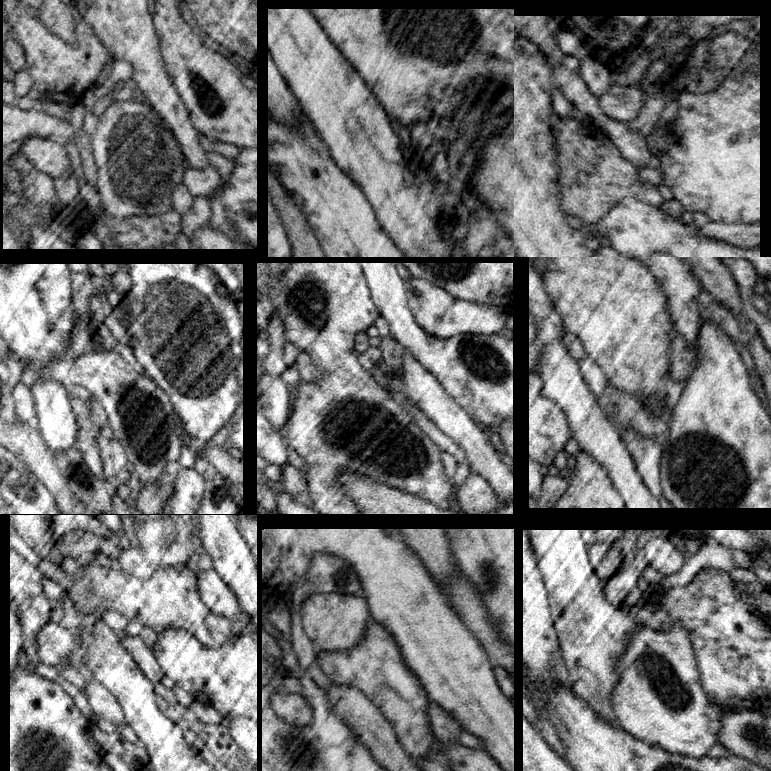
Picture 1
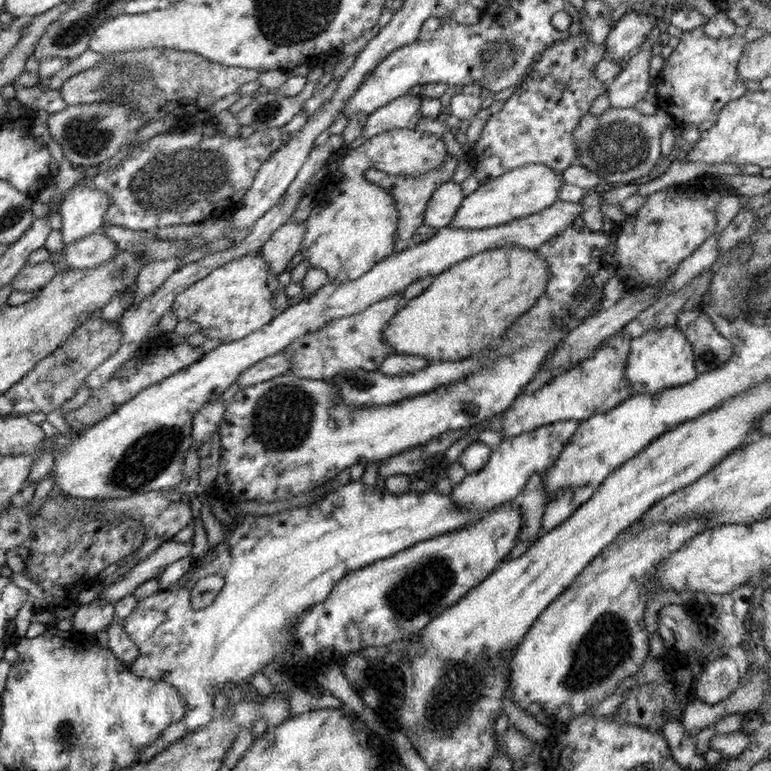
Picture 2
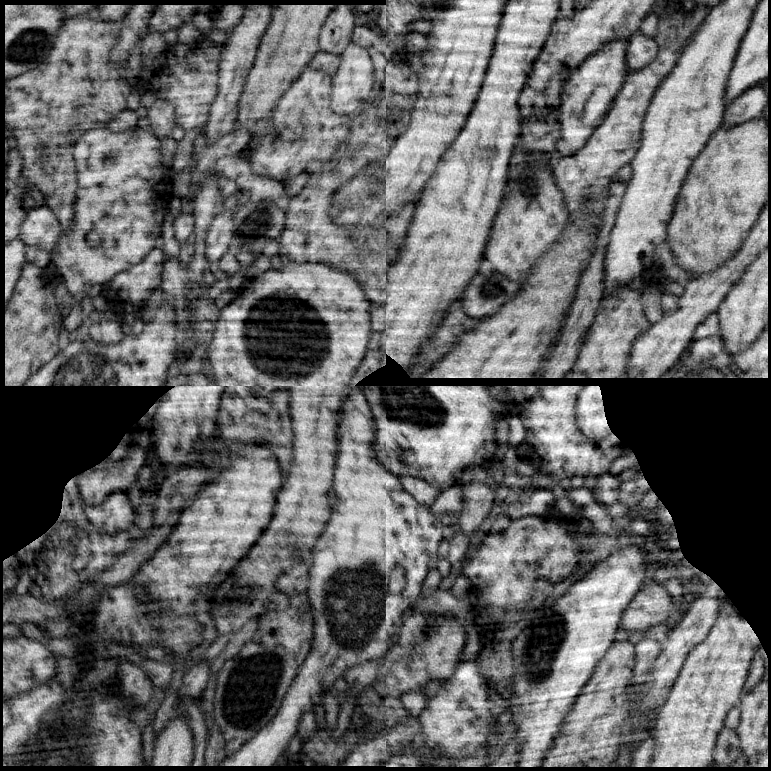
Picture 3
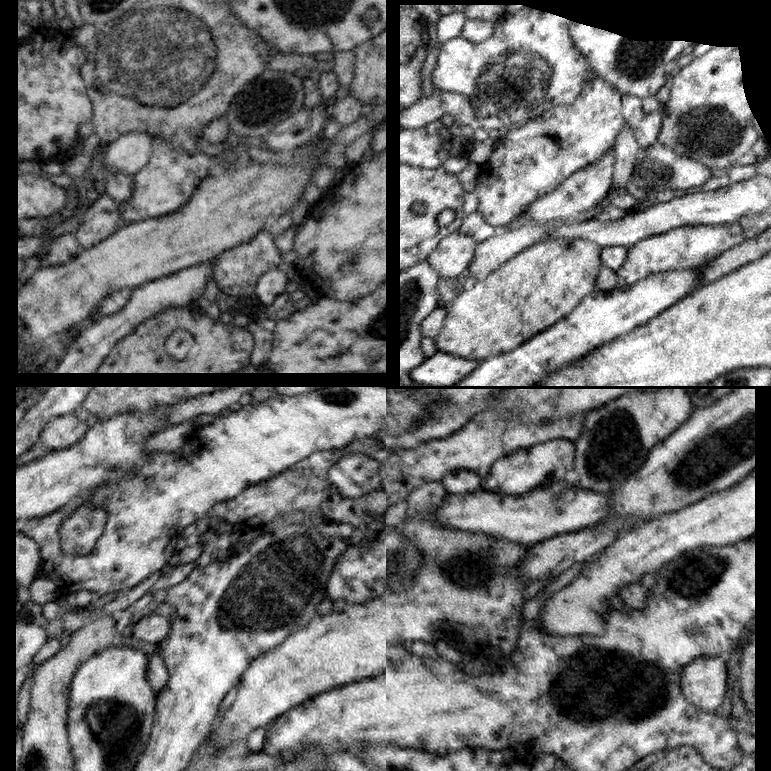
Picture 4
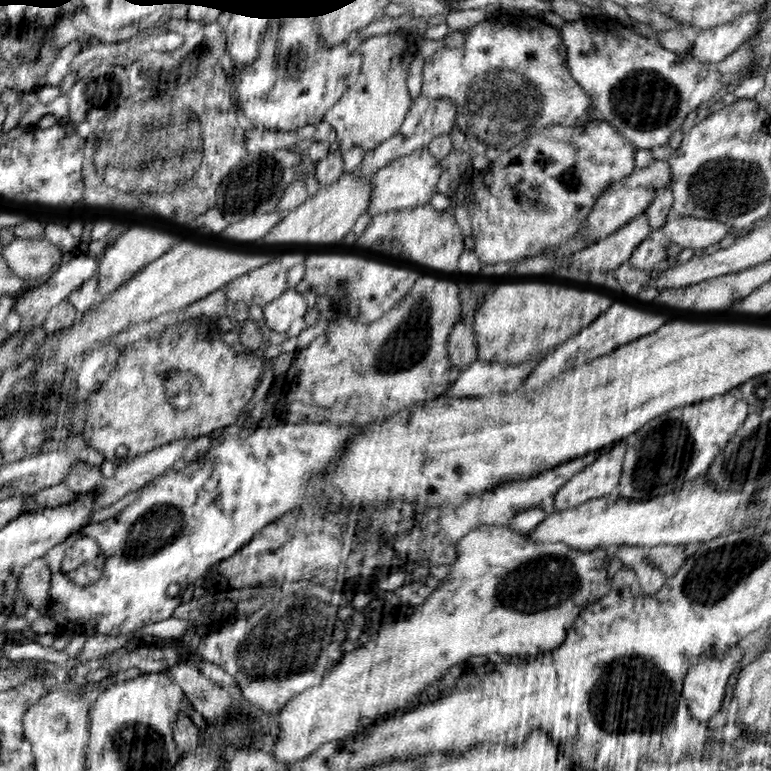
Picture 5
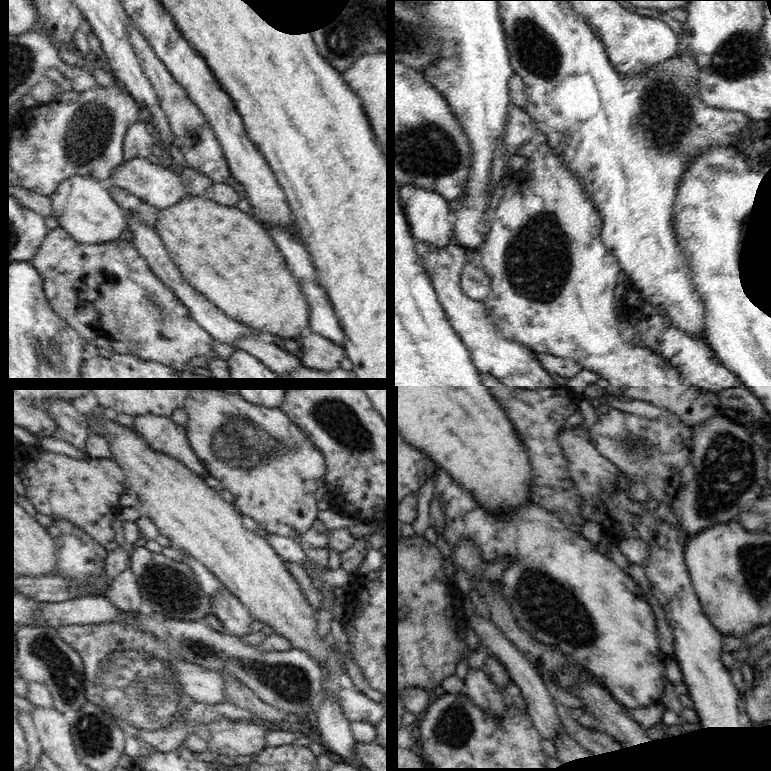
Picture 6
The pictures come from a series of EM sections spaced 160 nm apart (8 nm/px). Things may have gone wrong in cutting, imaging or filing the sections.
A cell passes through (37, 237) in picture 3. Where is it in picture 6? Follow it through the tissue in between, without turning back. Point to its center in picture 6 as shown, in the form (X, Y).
(248, 372)

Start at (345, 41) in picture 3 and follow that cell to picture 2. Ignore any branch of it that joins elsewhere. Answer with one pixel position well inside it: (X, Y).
(96, 249)

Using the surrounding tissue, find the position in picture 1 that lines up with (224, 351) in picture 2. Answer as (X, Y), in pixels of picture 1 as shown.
(379, 298)

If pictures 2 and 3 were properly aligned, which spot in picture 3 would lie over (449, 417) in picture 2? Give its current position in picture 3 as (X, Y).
(689, 74)

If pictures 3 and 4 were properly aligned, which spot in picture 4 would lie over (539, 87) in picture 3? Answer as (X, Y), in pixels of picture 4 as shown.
(559, 505)

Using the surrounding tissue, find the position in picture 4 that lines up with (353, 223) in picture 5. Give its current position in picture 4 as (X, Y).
(355, 162)

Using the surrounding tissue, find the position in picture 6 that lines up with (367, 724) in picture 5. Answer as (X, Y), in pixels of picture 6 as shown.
(704, 381)

